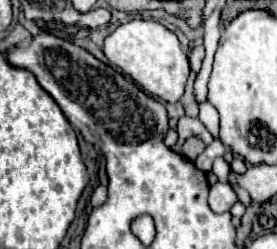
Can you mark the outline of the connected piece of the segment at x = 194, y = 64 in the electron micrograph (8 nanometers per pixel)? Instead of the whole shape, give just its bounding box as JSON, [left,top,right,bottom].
[189,45,205,73]

